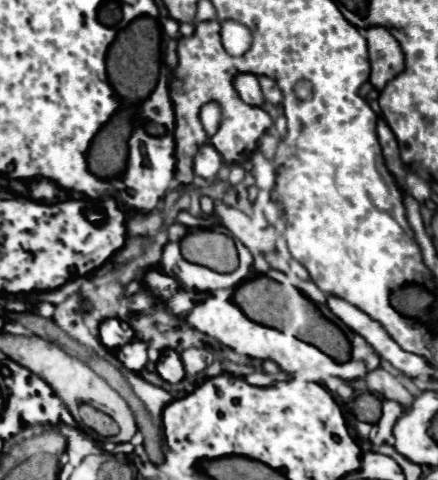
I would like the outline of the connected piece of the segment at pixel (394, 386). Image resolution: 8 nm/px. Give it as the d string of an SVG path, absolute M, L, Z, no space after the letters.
M376 368L372 372L368 372L364 376L364 382L366 382L366 388L374 394L382 394L384 398L390 398L390 400L396 400L400 402L404 408L408 408L412 404L412 394L390 374L386 372L384 368Z

